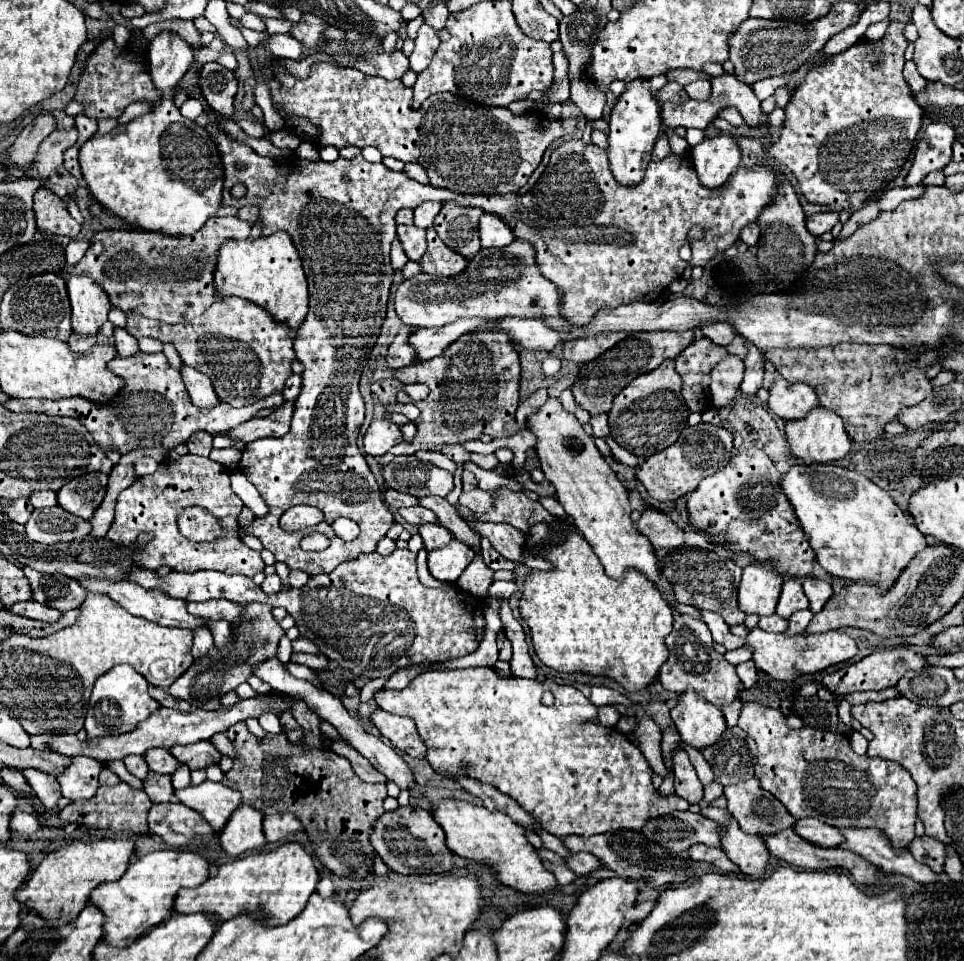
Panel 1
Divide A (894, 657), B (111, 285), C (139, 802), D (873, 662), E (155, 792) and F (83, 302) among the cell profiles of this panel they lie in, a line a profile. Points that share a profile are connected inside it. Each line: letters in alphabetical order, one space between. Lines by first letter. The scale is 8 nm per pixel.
A D
B
C
E
F

